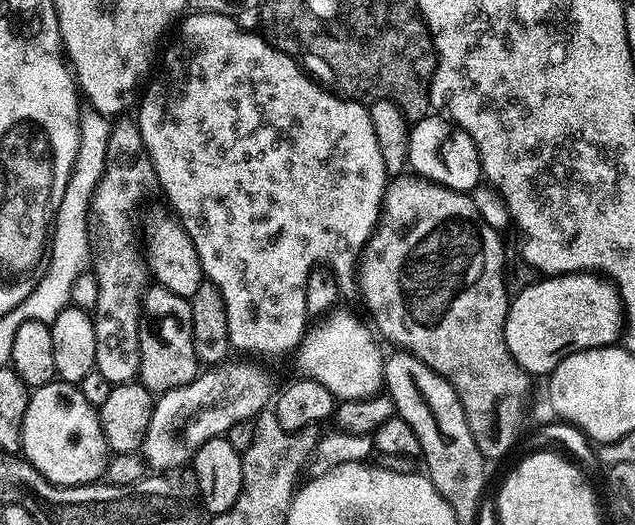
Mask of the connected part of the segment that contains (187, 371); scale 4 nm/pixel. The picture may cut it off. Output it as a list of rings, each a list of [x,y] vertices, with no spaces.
[[[154,283],[141,297],[141,329],[139,330],[139,382],[148,392],[160,394],[187,386],[199,374],[199,361],[191,338],[191,306],[163,285]]]

